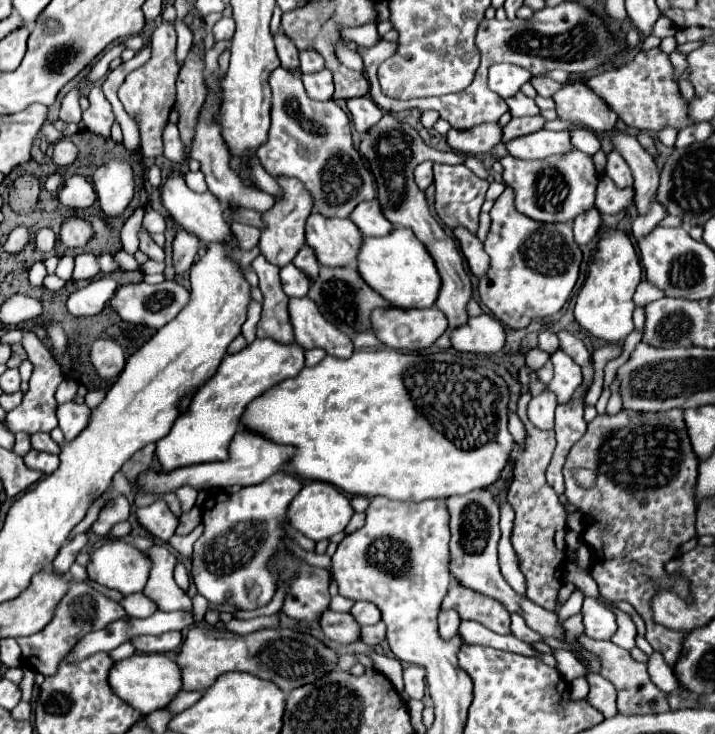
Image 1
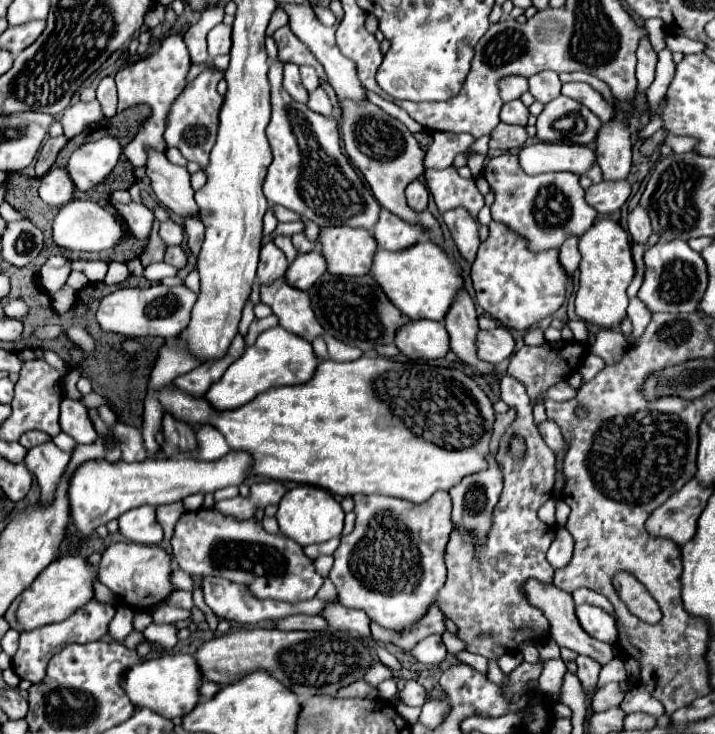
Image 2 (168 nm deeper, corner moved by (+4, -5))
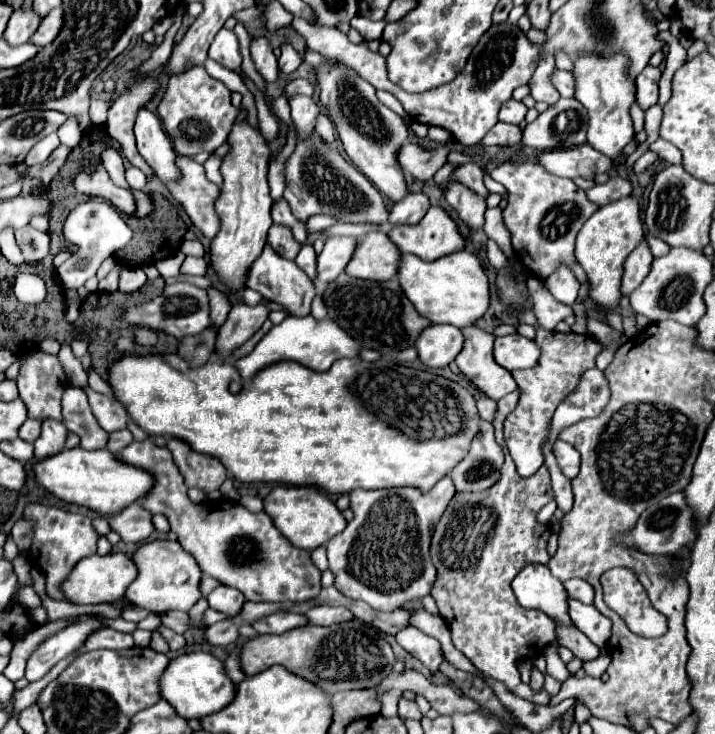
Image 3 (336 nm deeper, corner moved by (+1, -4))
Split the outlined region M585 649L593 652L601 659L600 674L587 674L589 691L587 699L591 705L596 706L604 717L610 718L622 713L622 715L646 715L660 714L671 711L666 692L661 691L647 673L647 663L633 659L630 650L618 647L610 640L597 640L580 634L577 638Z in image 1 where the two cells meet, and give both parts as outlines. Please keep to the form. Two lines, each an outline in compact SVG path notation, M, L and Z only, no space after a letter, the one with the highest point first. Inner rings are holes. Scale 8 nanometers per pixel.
M580 634L577 638L585 649L593 652L601 659L600 675L609 680L616 689L616 707L622 715L660 714L671 711L666 692L661 691L647 673L647 663L633 659L630 650L618 647L610 640L597 640Z
M587 674L586 677L589 682L587 699L590 700L591 705L596 706L606 718L618 715L616 689L613 684L600 674Z

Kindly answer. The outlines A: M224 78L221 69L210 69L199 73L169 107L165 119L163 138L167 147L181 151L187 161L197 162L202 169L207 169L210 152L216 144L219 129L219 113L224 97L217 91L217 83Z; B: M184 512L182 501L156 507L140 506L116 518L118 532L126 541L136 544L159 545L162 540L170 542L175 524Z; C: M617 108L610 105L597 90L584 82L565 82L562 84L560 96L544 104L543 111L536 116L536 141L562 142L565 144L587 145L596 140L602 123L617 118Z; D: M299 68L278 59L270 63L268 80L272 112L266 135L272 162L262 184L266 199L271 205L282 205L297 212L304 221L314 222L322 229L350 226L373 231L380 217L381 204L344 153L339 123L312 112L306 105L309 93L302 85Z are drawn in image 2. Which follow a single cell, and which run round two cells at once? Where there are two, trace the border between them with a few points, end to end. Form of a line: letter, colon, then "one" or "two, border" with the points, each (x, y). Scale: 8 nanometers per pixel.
A: one
B: two, border (155, 507), (154, 515), (160, 525), (164, 539)
C: two, border (560, 95), (567, 95), (584, 104), (602, 122)
D: two, border (284, 63), (282, 86), (296, 101), (305, 105)

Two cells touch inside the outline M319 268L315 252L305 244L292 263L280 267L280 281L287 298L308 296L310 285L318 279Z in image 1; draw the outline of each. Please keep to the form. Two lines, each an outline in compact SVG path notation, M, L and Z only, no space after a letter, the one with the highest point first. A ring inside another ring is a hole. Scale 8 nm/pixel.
M307 244L297 252L293 259L293 265L300 269L310 279L311 284L314 284L318 279L320 263L317 262L317 257L313 249Z
M293 263L280 267L280 281L283 293L287 298L301 298L308 296L310 290L310 279Z

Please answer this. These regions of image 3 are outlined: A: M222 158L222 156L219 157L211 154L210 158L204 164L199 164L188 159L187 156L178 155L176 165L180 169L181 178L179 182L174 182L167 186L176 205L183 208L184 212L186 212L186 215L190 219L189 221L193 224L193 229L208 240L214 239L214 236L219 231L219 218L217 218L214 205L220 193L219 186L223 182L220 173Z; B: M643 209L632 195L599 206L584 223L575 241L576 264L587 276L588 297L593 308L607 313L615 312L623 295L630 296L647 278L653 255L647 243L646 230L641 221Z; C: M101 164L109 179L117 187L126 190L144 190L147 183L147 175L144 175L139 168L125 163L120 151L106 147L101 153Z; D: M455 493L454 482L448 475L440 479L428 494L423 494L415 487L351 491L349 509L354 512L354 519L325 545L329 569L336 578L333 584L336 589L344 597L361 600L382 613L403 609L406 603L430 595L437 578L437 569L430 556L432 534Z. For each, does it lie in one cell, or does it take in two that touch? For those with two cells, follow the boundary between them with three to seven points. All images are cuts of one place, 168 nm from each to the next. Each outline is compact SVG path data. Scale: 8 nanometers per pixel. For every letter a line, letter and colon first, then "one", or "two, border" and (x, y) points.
A: two, border (203, 164), (205, 176), (218, 186)
B: two, border (645, 237), (633, 248), (623, 263), (620, 288), (623, 294)
C: two, border (125, 163), (124, 177), (133, 189)
D: one

